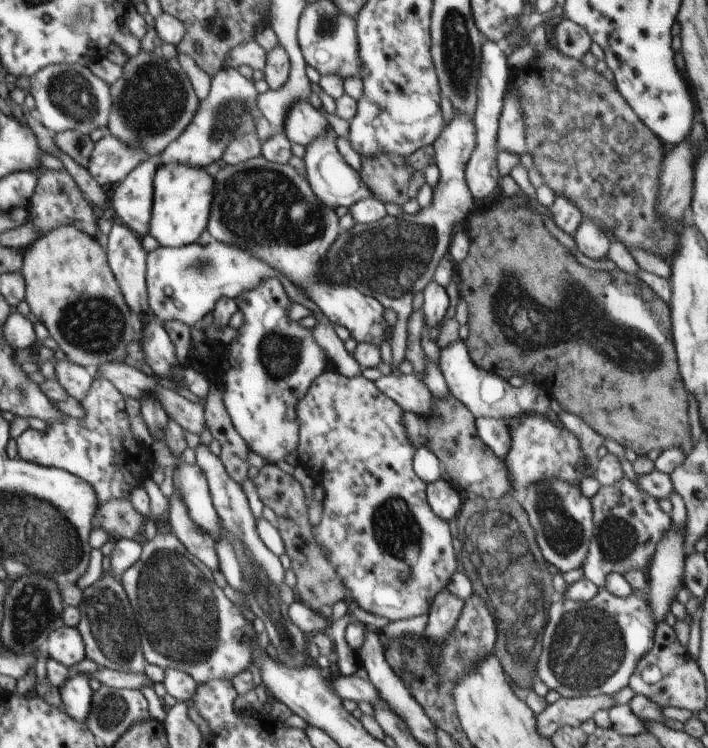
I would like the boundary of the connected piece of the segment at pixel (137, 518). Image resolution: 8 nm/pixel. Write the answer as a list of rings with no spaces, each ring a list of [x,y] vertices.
[[[110,499],[102,503],[97,512],[97,520],[111,536],[119,536],[142,543],[148,542],[144,535],[146,516],[134,508],[133,501],[128,499]]]

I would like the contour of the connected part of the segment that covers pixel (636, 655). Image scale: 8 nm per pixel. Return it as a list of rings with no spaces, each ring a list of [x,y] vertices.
[[[602,587],[588,602],[560,598],[547,612],[537,680],[542,680],[549,690],[556,690],[562,697],[616,694],[629,686],[637,662],[654,644],[657,624],[646,592],[622,598]]]

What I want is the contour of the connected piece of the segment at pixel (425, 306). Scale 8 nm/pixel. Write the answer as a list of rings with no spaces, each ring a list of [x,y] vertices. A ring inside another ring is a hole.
[[[432,280],[426,285],[423,294],[422,309],[425,324],[429,329],[438,328],[443,324],[442,320],[448,312],[448,306],[450,306],[450,298],[446,293],[445,283]]]

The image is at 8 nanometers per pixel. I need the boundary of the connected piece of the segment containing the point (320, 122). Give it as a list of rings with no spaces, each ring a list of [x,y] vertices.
[[[300,101],[289,111],[285,122],[285,135],[294,144],[307,147],[314,139],[322,137],[331,127],[330,122],[307,101]]]

